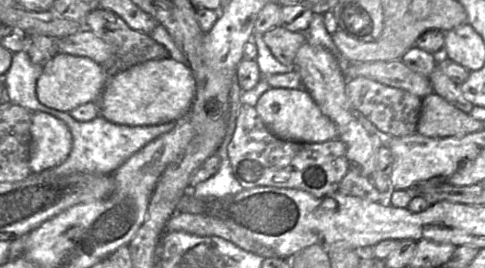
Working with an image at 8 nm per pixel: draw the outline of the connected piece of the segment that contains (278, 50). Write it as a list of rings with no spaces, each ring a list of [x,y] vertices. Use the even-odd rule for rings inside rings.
[[[278,25],[263,33],[262,39],[279,62],[294,67],[296,53],[307,36],[304,32],[293,32]]]

